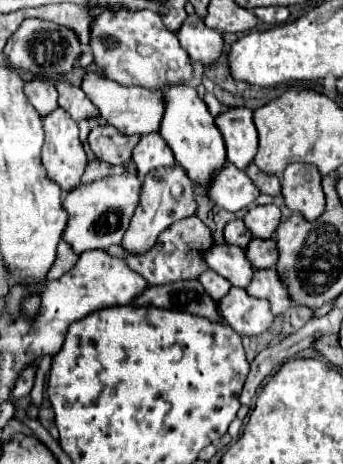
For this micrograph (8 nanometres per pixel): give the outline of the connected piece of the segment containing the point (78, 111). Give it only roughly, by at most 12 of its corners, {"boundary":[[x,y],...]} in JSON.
{"boundary":[[58,81],[58,105],[74,121],[96,117],[84,91],[68,81]]}

